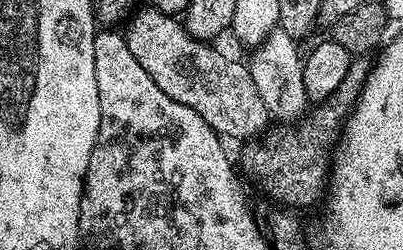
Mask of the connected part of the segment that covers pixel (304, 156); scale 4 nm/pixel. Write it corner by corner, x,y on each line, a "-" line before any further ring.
364,55
353,60
350,71
346,71
346,79
342,79
342,87
330,98
330,103
320,103
311,110
308,122
301,129
298,127
278,127
265,132
262,139
252,139
238,157
238,165
260,184
260,189
268,197
282,201
283,206
312,205
323,198
326,193
326,182
330,176
330,158
338,141
338,134
346,121
346,114
356,104
358,95
368,77
369,58

